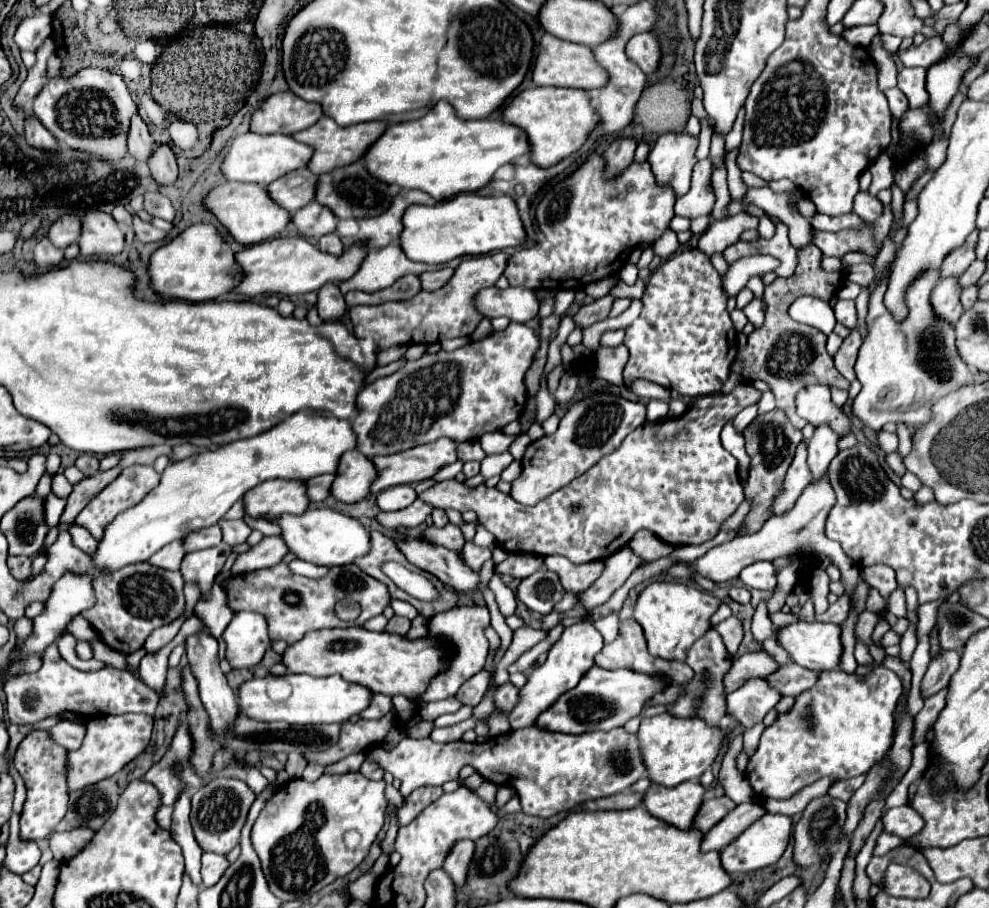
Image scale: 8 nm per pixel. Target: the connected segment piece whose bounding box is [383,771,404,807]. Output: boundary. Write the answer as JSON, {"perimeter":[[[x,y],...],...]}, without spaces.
{"perimeter":[[[385,771],[383,780],[386,783],[385,796],[388,802],[395,807],[403,805],[404,798],[400,794],[399,790],[393,786],[393,775],[388,771]]]}

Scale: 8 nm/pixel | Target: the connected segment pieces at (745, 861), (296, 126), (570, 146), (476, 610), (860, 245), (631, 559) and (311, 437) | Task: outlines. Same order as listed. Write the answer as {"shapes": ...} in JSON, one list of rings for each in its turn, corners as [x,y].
{"shapes":[[[[773,813],[763,815],[763,819],[759,819],[759,823],[753,823],[739,839],[735,839],[735,843],[731,843],[731,847],[725,847],[721,851],[723,869],[727,873],[749,873],[775,865],[789,843],[789,833],[791,833],[791,817]]],[[[273,93],[253,115],[255,133],[297,133],[315,125],[323,115],[319,103],[299,99],[295,93]]],[[[531,87],[511,99],[503,111],[505,121],[517,125],[529,135],[531,159],[539,167],[551,167],[583,147],[589,133],[601,123],[587,91],[561,87]]],[[[453,607],[445,613],[435,615],[429,621],[429,635],[437,635],[441,639],[445,639],[449,645],[453,645],[453,655],[449,659],[447,671],[443,671],[443,675],[435,677],[427,691],[417,699],[417,703],[429,703],[429,701],[439,701],[439,699],[447,699],[451,695],[457,693],[457,689],[469,679],[473,677],[477,671],[483,669],[485,659],[487,659],[487,651],[489,651],[489,643],[483,635],[483,629],[489,625],[489,609],[487,607]]],[[[863,223],[861,229],[845,229],[839,233],[815,231],[815,245],[823,251],[823,255],[839,259],[851,251],[865,253],[869,257],[877,257],[879,253],[879,245],[873,237],[871,223]]],[[[623,547],[615,555],[605,559],[605,569],[601,577],[581,595],[581,601],[587,609],[593,609],[605,603],[623,583],[625,579],[639,567],[641,557],[637,557],[629,547]]],[[[299,411],[265,433],[259,433],[249,439],[233,441],[229,445],[223,445],[217,451],[207,451],[195,457],[187,457],[179,463],[171,463],[161,475],[161,483],[139,505],[117,515],[117,519],[105,529],[99,549],[93,555],[93,563],[95,567],[99,567],[99,571],[115,571],[129,563],[147,561],[155,551],[159,551],[167,543],[177,541],[191,531],[215,525],[231,509],[235,501],[243,499],[243,495],[251,491],[253,487],[257,487],[259,483],[267,479],[277,479],[277,477],[279,479],[311,479],[315,475],[335,473],[341,455],[355,447],[357,447],[357,435],[351,427],[351,421],[337,419],[321,411],[319,413]]]]}

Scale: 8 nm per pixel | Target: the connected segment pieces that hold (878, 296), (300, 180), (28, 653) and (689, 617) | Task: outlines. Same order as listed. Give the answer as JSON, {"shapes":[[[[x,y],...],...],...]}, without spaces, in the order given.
{"shapes":[[[[935,271],[935,275],[923,275],[923,279],[907,291],[909,317],[903,323],[895,323],[883,307],[883,287],[887,287],[887,275],[871,295],[867,315],[869,335],[859,349],[855,363],[855,373],[863,389],[853,401],[853,415],[865,427],[879,431],[889,421],[901,421],[907,423],[909,429],[915,429],[931,417],[931,405],[939,401],[939,397],[971,381],[969,367],[963,359],[959,359],[953,327],[947,327],[947,323],[931,315],[929,297],[937,279],[939,271]]],[[[297,169],[267,185],[267,191],[277,203],[281,203],[281,207],[287,207],[291,213],[295,213],[315,201],[317,185],[319,175],[311,173],[311,169]]],[[[65,573],[53,587],[53,593],[49,597],[49,601],[45,603],[45,611],[33,619],[33,635],[23,643],[21,647],[21,655],[19,661],[7,667],[7,677],[13,675],[21,675],[21,673],[35,673],[41,667],[41,653],[47,645],[55,643],[55,639],[61,635],[61,631],[65,631],[69,619],[73,615],[79,615],[81,611],[85,611],[87,607],[91,607],[95,603],[95,595],[93,595],[93,587],[91,587],[91,575],[75,575],[75,573]]],[[[653,581],[647,585],[637,603],[635,603],[635,619],[641,623],[645,631],[645,639],[649,645],[651,655],[663,657],[663,659],[685,659],[687,647],[695,643],[699,637],[707,633],[711,627],[709,619],[719,609],[721,599],[717,599],[711,593],[705,593],[703,589],[697,589],[689,583],[681,581]]]]}

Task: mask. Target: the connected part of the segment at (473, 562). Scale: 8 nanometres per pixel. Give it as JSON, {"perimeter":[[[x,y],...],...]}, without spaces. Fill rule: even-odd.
{"perimeter":[[[465,543],[465,547],[463,547],[463,559],[465,559],[465,563],[471,567],[471,569],[475,569],[475,571],[479,571],[481,569],[481,565],[487,561],[487,559],[491,559],[491,549],[489,547],[477,547],[475,543]]]}

